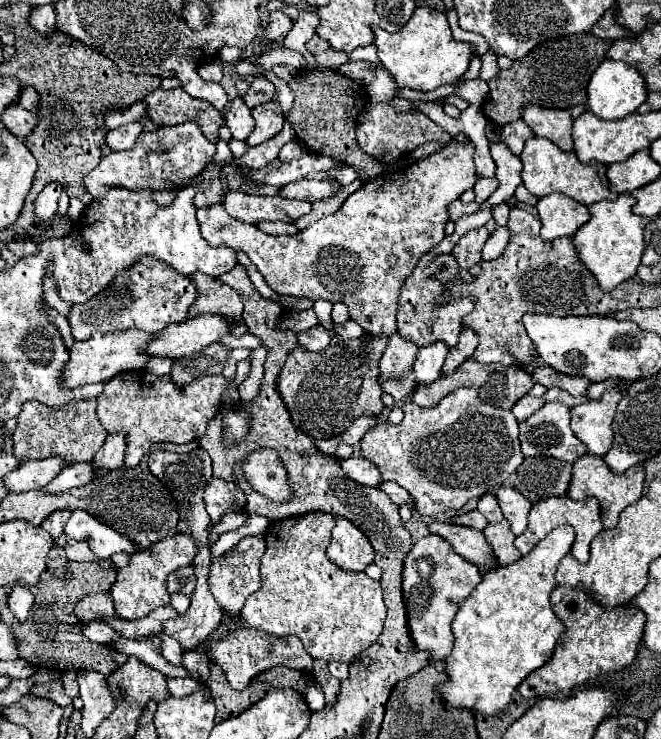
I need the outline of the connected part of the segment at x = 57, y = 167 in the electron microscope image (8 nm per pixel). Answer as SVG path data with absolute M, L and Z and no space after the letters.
M82 44L74 50L56 50L56 56L48 56L46 60L48 62L40 62L40 70L32 70L30 62L22 62L22 56L14 56L14 78L22 80L22 84L34 86L40 94L40 102L34 110L38 124L26 138L26 146L38 162L34 194L40 192L42 170L46 170L46 184L60 182L68 196L76 196L84 204L92 204L94 196L86 192L82 178L102 158L108 134L108 128L104 126L106 108L120 110L132 106L134 102L142 100L146 92L158 88L160 78L150 74L134 76L130 72L122 72L110 58Z

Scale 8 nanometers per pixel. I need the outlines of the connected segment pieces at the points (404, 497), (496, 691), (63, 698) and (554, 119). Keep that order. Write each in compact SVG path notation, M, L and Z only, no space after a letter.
M382 482L378 488L380 488L396 506L402 506L402 504L406 504L406 502L412 502L410 494L408 494L404 488L400 488L398 484L394 484L394 482Z
M560 526L528 556L482 576L482 582L462 602L452 622L454 648L444 660L448 682L438 688L444 704L494 716L510 704L518 684L550 660L564 632L562 622L552 612L550 592L556 588L556 566L570 552L572 542L572 526Z
M50 682L50 684L36 684L30 688L28 692L30 696L38 696L38 698L46 698L46 700L52 700L54 704L58 704L60 708L68 706L72 700L64 694L62 690L62 682Z
M526 106L522 120L540 138L552 140L564 152L572 150L572 116L568 110L554 110L542 106Z

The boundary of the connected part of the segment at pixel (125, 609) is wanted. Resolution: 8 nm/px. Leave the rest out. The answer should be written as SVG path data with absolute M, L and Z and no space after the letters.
M182 534L160 540L158 544L152 544L150 548L136 552L130 558L128 566L118 570L116 582L110 588L116 614L126 620L138 620L138 618L148 616L154 608L168 606L170 594L166 592L166 576L182 566L188 566L194 558L194 552L196 552L196 544L188 536L182 536Z

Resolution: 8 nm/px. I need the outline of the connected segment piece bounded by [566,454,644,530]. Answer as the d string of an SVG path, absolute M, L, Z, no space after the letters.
M584 454L574 462L574 470L572 470L572 480L570 480L570 488L568 488L568 496L572 496L572 500L586 500L590 496L598 498L600 502L600 518L602 518L602 526L606 530L612 530L618 526L620 514L626 506L634 504L640 500L642 496L642 488L644 488L644 468L642 466L632 466L630 470L626 470L626 474L614 474L602 458L598 456L590 456Z

